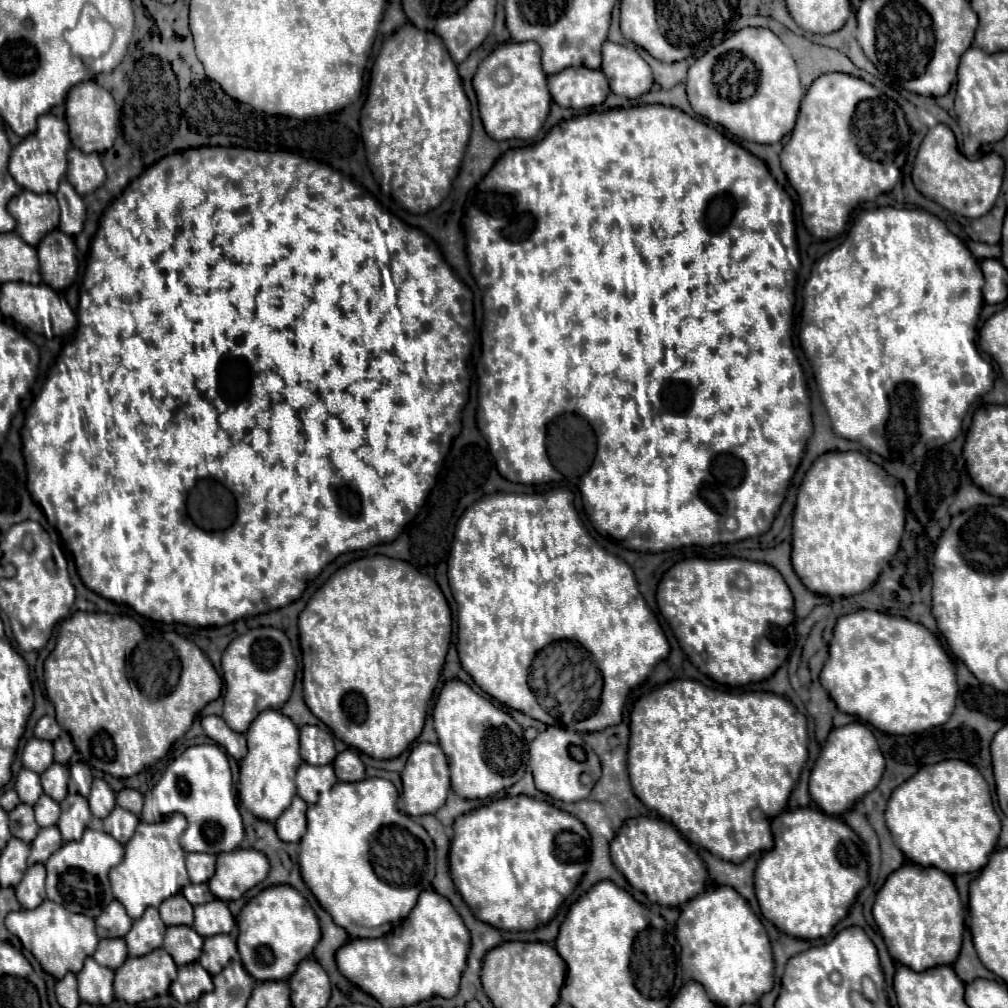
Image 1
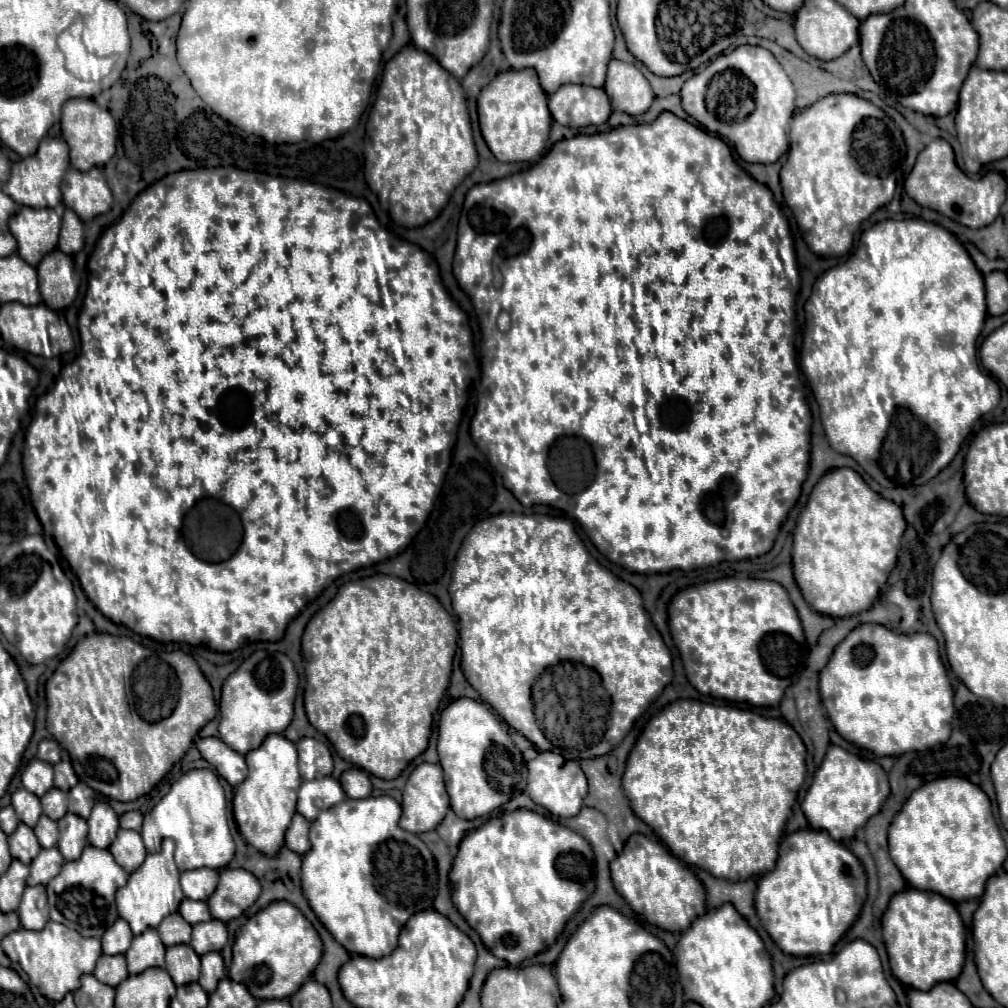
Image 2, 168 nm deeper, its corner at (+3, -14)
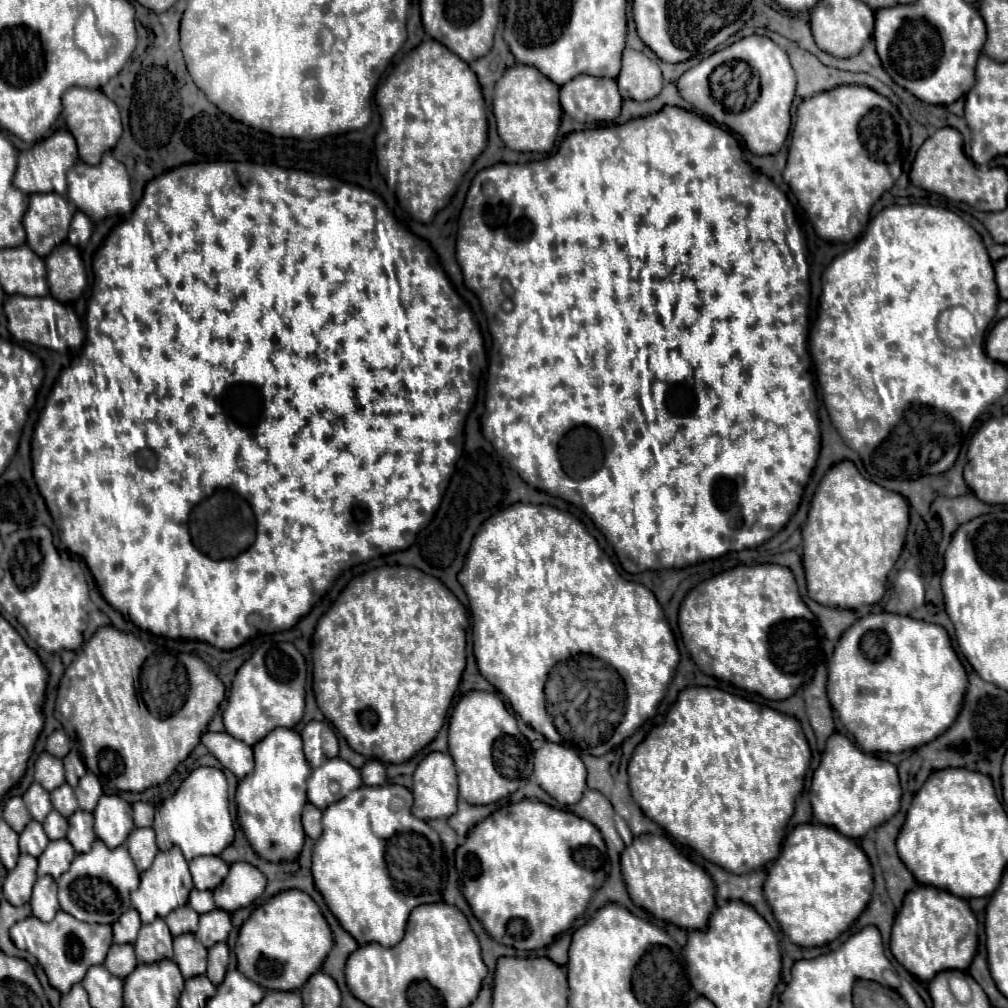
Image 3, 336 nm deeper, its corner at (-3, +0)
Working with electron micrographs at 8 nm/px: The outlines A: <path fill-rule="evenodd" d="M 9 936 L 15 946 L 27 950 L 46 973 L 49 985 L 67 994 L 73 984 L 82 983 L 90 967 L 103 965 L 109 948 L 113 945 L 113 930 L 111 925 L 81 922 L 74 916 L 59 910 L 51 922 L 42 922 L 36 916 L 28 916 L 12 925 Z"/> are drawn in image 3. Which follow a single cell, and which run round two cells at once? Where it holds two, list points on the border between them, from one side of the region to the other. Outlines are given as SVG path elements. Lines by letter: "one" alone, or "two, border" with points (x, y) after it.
A: one

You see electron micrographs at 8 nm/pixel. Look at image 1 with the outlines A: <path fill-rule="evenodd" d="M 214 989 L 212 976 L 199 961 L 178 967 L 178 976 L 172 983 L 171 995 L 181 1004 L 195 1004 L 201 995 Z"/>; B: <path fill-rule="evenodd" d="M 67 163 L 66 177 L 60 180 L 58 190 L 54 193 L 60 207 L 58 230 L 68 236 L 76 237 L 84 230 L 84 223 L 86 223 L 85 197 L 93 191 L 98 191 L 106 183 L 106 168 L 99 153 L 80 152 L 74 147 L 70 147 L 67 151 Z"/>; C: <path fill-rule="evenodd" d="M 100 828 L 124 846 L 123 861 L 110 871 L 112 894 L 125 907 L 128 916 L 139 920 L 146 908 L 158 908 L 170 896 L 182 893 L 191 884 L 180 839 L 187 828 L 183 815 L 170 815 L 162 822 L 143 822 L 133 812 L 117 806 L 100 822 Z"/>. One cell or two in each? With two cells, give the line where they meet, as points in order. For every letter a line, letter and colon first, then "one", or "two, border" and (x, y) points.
A: one
B: two, border (66, 177), (70, 185), (84, 198)
C: two, border (141, 820), (133, 833), (125, 846)

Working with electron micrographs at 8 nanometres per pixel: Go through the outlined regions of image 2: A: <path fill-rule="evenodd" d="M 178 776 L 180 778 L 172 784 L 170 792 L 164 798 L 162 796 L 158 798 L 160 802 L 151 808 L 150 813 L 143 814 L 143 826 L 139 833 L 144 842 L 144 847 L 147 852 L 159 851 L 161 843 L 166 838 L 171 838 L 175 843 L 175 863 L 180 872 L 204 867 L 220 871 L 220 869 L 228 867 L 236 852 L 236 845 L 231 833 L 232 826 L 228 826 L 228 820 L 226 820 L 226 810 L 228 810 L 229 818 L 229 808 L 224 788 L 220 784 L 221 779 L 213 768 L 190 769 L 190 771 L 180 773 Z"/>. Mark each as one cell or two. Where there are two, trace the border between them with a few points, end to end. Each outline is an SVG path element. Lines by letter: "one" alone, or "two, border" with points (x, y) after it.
A: one

